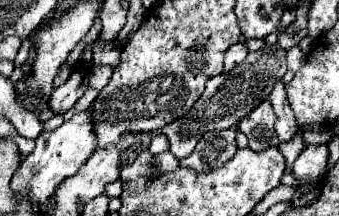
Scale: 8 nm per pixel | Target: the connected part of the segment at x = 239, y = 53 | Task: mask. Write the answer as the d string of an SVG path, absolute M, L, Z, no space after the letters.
M236 43L236 45L228 47L226 53L224 53L224 73L228 73L230 69L234 69L234 65L244 61L246 55L248 55L248 51L246 51L246 47L242 43Z

